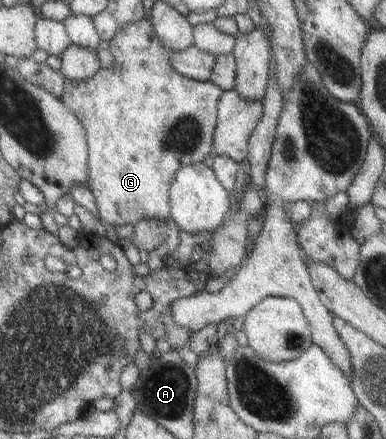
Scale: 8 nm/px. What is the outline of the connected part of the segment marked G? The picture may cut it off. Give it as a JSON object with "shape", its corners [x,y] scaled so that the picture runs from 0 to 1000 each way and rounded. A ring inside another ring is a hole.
{"shape":[[[386,43],[334,52],[311,64],[303,80],[282,96],[282,114],[295,130],[295,146],[282,155],[264,155],[241,178],[184,187],[171,182],[168,210],[161,219],[163,232],[184,248],[197,267],[215,278],[223,292],[225,319],[233,337],[231,360],[231,424],[241,435],[251,469],[256,469],[256,501],[264,510],[288,510],[298,519],[329,510],[350,510],[365,499],[412,499],[425,503],[440,487],[440,419],[451,408],[453,390],[464,380],[526,369],[531,355],[547,353],[547,319],[560,278],[560,241],[565,223],[578,214],[578,203],[536,185],[495,182],[490,175],[464,171],[453,155],[438,144],[440,114],[412,91],[399,68],[399,57]]]}

